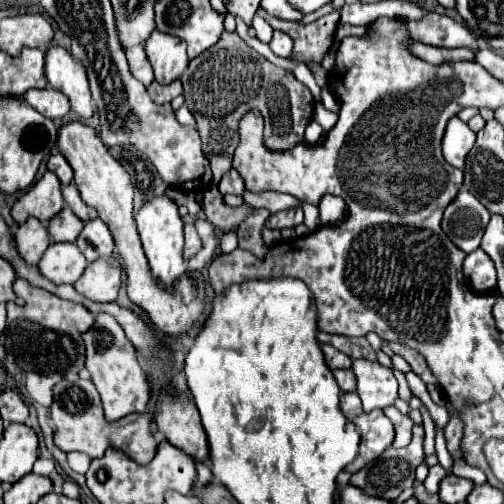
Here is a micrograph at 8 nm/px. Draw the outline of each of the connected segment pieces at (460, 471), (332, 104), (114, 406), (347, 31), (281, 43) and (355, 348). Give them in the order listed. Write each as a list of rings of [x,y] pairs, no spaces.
[[[464,459],[454,461],[452,474],[458,477],[471,479],[475,485],[481,485],[487,481],[487,477],[483,471],[469,465]]]
[[[325,87],[325,89],[321,89],[321,97],[323,97],[323,105],[325,105],[325,109],[329,109],[329,111],[339,111],[339,101],[337,101],[337,97],[333,95],[333,91],[329,89],[329,87]]]
[[[97,315],[95,325],[83,335],[87,347],[87,363],[85,367],[91,373],[91,379],[101,395],[105,419],[117,421],[129,413],[145,413],[147,403],[151,399],[151,387],[145,371],[141,369],[133,343],[125,337],[125,331],[117,323],[113,315]]]
[[[339,23],[339,27],[337,27],[337,39],[349,37],[349,35],[367,35],[367,27],[351,27],[351,25]]]
[[[273,31],[273,39],[271,39],[269,47],[277,57],[289,57],[291,51],[293,51],[293,41],[291,41],[291,37],[287,33]]]
[[[319,331],[317,333],[317,339],[321,343],[331,343],[335,349],[347,353],[351,359],[357,359],[357,357],[365,357],[365,359],[371,359],[375,361],[375,349],[367,343],[365,337],[345,337],[345,335],[329,335],[329,333],[323,333]]]

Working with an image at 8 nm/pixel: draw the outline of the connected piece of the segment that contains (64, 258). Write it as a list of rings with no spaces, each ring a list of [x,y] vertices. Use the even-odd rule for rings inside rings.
[[[53,243],[45,251],[39,269],[41,273],[61,285],[61,283],[75,283],[87,267],[85,255],[79,251],[75,243]]]

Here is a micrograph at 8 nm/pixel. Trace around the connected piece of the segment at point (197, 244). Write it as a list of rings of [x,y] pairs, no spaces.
[[[185,225],[185,259],[191,259],[201,249],[201,237],[195,231],[195,225]]]

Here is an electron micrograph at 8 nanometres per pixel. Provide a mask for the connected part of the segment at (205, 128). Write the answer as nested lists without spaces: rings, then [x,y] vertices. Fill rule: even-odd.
[[[225,31],[209,51],[191,59],[181,81],[185,105],[197,121],[203,153],[210,162],[215,184],[232,168],[233,151],[239,143],[237,123],[249,109],[257,107],[263,113],[265,145],[273,151],[285,151],[301,143],[305,127],[313,117],[311,91],[291,71],[277,69],[277,65],[251,51],[237,33]],[[255,81],[259,81],[257,91]]]

